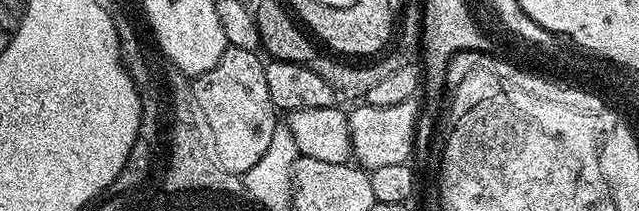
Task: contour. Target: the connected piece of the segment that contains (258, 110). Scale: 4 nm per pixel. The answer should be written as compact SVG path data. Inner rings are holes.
M226 47L219 55L219 63L211 71L200 73L192 82L195 100L201 102L203 114L211 123L216 140L216 151L224 169L243 175L259 163L259 158L267 152L271 135L279 124L278 110L273 108L271 94L267 92L266 62L257 51L243 51L243 47Z

